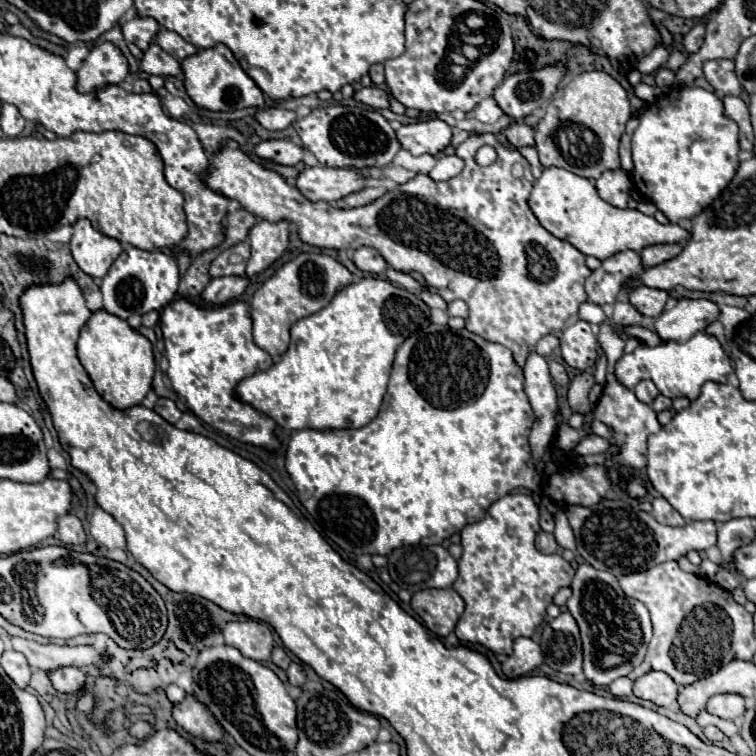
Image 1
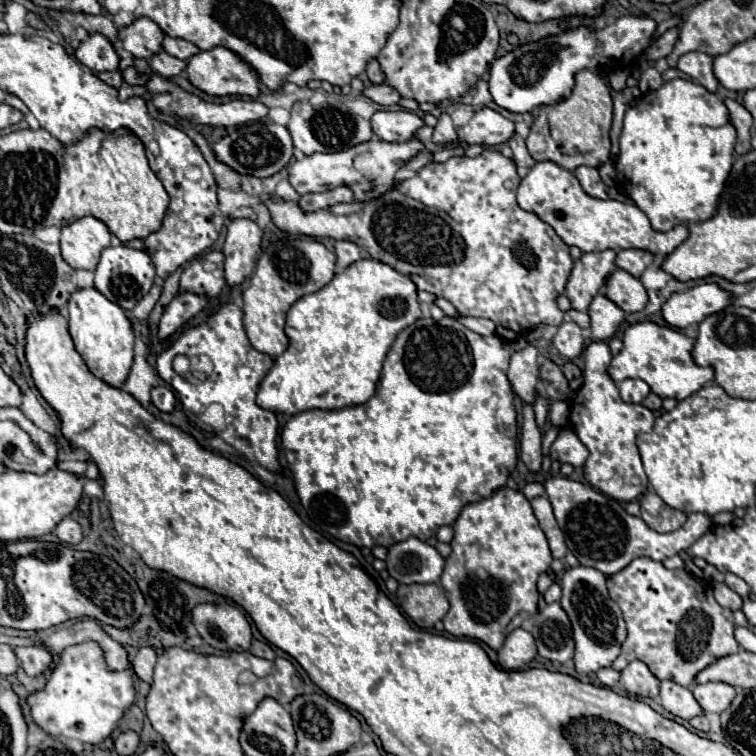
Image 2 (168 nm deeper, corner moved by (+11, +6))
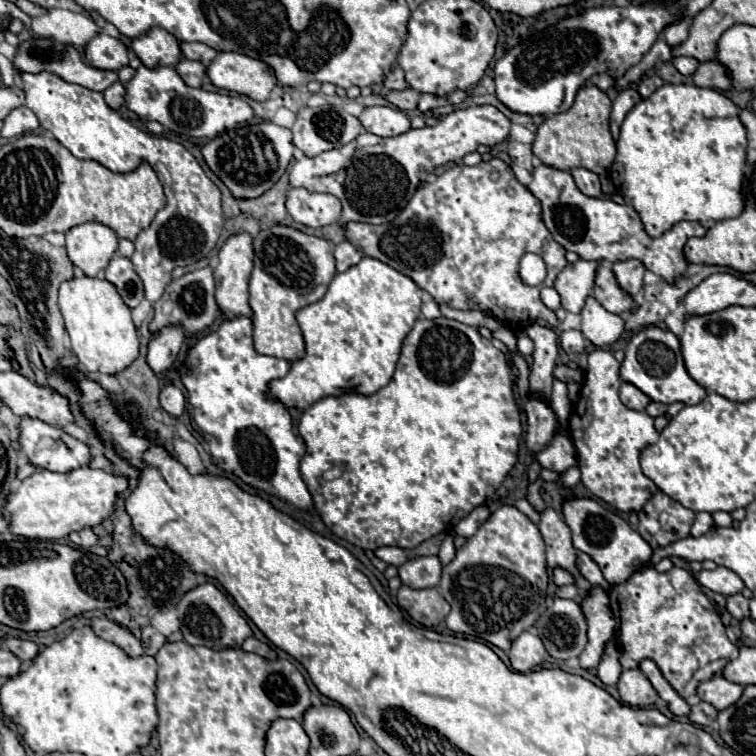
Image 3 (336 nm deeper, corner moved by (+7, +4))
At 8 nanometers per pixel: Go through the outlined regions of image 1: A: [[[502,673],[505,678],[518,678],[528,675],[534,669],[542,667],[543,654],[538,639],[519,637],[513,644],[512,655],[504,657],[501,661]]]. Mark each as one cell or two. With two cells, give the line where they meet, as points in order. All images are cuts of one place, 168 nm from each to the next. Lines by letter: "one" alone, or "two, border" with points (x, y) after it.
A: one

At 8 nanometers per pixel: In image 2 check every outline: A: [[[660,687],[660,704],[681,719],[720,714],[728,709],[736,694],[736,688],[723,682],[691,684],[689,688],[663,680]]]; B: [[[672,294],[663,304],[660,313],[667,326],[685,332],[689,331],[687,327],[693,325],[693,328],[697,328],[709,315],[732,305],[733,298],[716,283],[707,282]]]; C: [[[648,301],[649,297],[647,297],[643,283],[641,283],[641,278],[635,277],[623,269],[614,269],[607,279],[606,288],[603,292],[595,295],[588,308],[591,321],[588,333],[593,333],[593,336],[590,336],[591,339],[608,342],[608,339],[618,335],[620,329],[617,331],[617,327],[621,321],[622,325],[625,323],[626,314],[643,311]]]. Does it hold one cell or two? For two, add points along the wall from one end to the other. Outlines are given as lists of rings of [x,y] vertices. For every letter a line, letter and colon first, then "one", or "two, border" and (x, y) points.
A: two, border (689, 688), (696, 701), (705, 714)
B: one
C: two, border (602, 292), (614, 302), (626, 313)

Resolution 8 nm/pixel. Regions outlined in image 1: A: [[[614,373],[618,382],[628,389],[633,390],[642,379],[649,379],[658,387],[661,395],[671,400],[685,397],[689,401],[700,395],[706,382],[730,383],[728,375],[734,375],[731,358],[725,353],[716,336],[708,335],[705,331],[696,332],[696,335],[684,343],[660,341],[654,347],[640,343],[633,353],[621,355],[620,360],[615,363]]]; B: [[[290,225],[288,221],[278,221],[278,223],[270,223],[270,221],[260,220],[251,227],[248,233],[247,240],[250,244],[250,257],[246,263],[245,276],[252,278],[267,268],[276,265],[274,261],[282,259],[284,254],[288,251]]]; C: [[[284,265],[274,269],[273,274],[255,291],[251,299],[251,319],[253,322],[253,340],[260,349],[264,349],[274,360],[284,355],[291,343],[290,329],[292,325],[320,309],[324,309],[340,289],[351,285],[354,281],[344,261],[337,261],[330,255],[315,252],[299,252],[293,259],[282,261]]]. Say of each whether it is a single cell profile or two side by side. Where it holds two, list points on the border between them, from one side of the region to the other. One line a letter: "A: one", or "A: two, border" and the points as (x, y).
A: one
B: one
C: one

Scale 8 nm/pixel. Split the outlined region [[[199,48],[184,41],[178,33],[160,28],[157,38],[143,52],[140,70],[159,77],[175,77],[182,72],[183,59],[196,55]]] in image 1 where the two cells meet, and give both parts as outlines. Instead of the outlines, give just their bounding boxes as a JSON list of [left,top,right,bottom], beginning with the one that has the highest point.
[[154,28,199,62],[140,41,182,77]]

